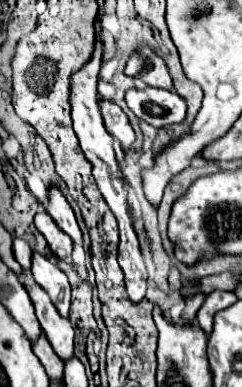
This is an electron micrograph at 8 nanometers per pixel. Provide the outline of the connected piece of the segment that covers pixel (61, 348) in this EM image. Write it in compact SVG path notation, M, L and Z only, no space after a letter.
M22 269L22 273L24 273L22 285L32 299L40 327L44 329L56 355L64 361L74 357L74 329L72 329L70 321L66 317L60 317L58 309L54 307L54 303L48 297L48 293L34 281L30 269Z

